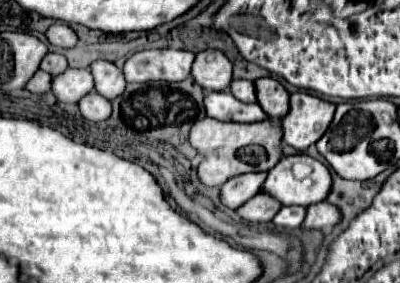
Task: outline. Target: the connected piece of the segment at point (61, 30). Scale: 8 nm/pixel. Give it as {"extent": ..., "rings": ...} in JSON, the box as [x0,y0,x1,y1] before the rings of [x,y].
{"extent":[46,24,76,48],"rings":[[[52,24],[48,30],[46,30],[46,38],[52,46],[58,46],[58,48],[72,48],[76,44],[76,34],[70,26],[66,24]]]}

